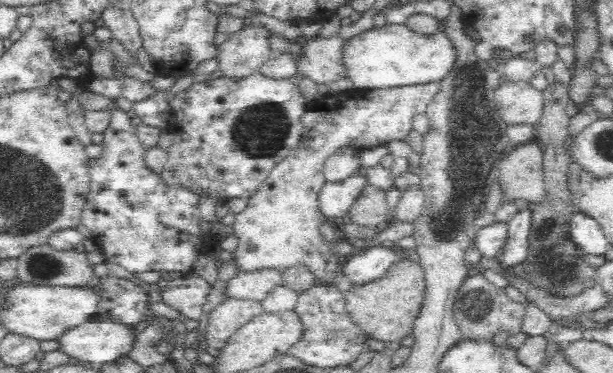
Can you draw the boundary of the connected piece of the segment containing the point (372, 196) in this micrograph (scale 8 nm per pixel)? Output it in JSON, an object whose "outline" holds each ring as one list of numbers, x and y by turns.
{"outline":[[364,183,360,195,350,208,353,223,362,226,384,226,390,219,386,191,371,183]]}

